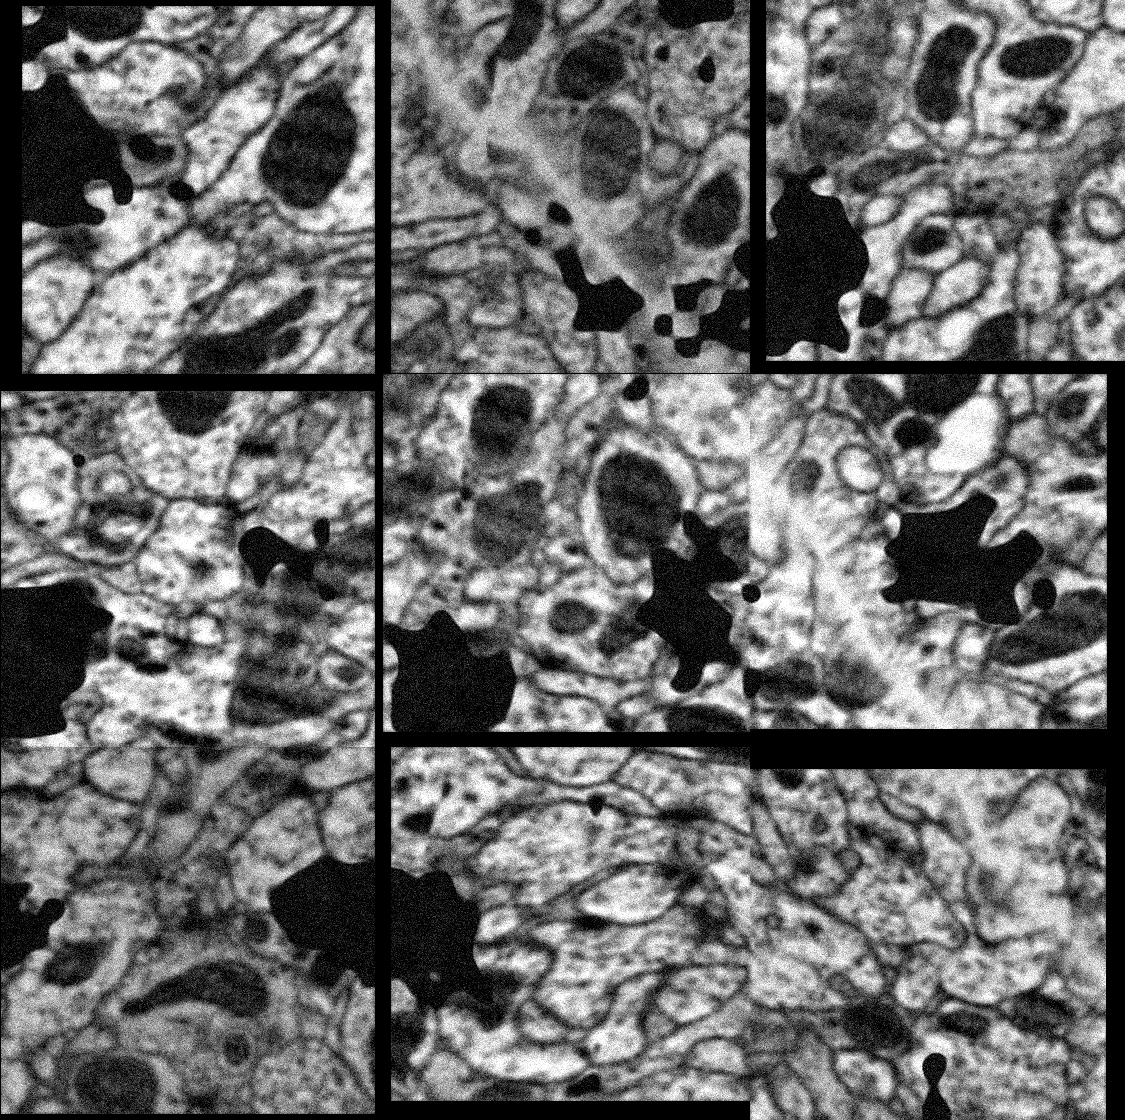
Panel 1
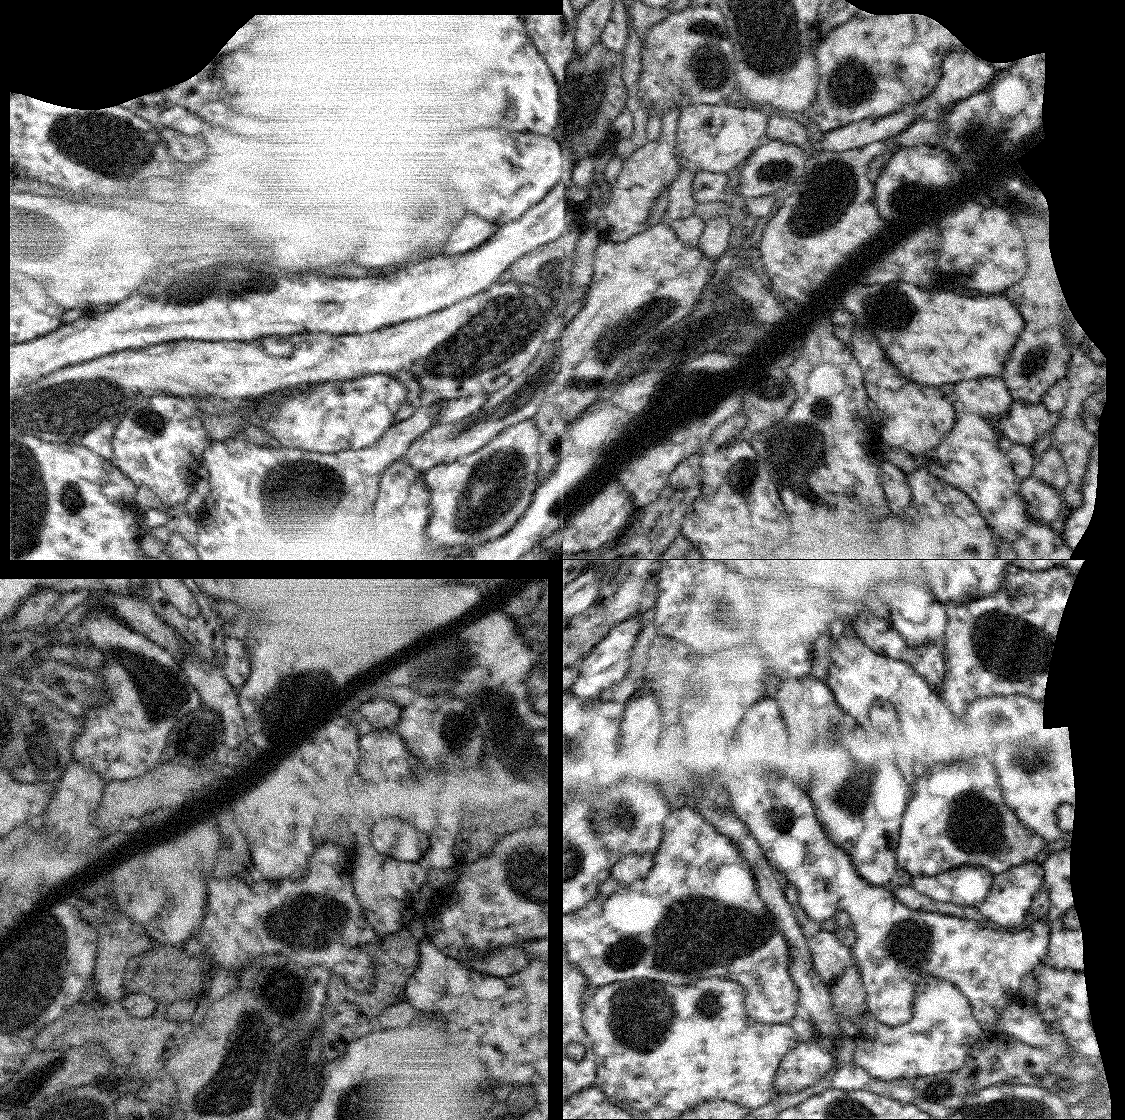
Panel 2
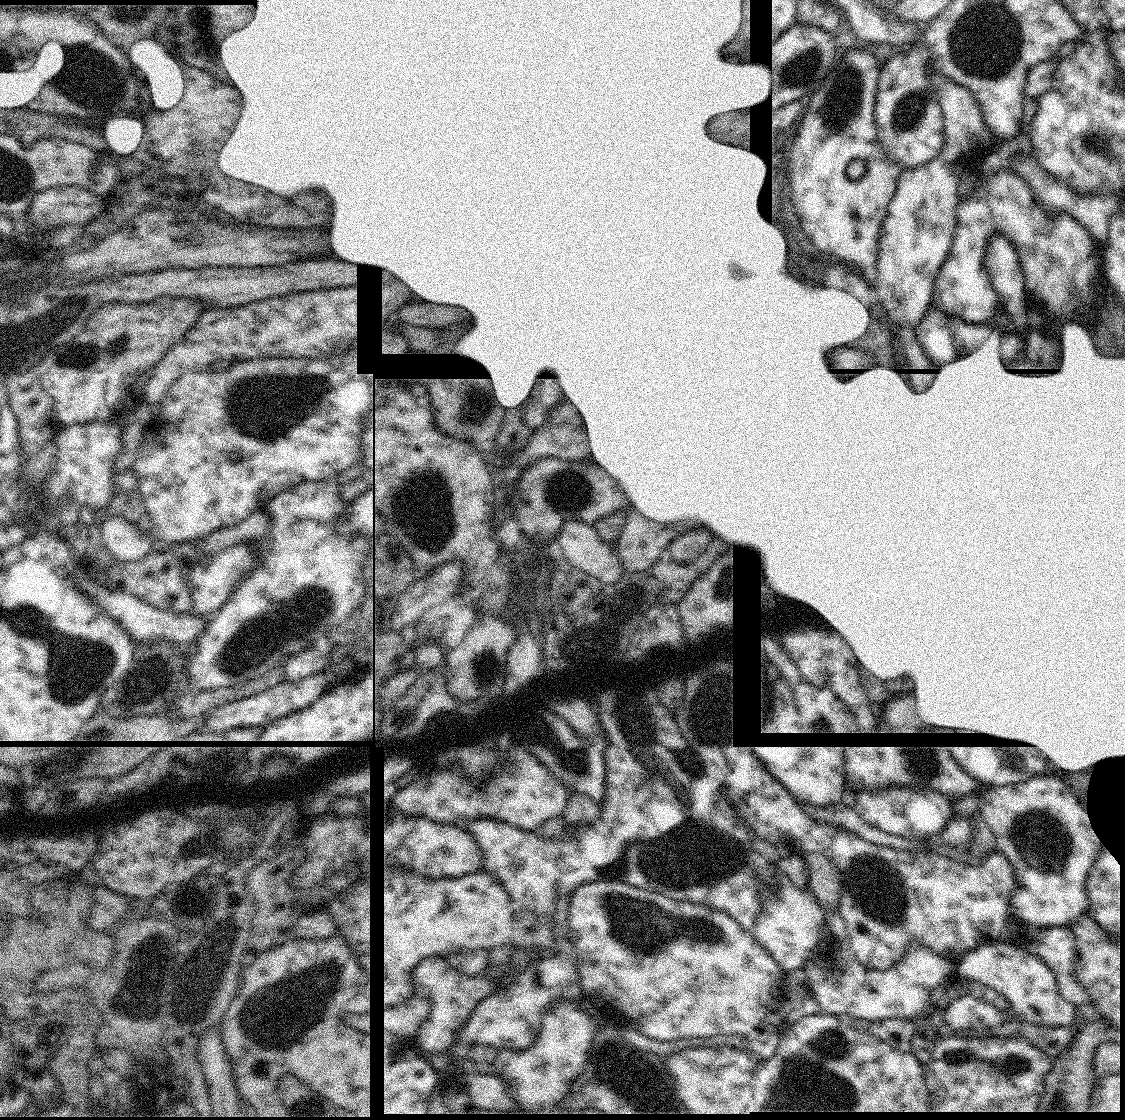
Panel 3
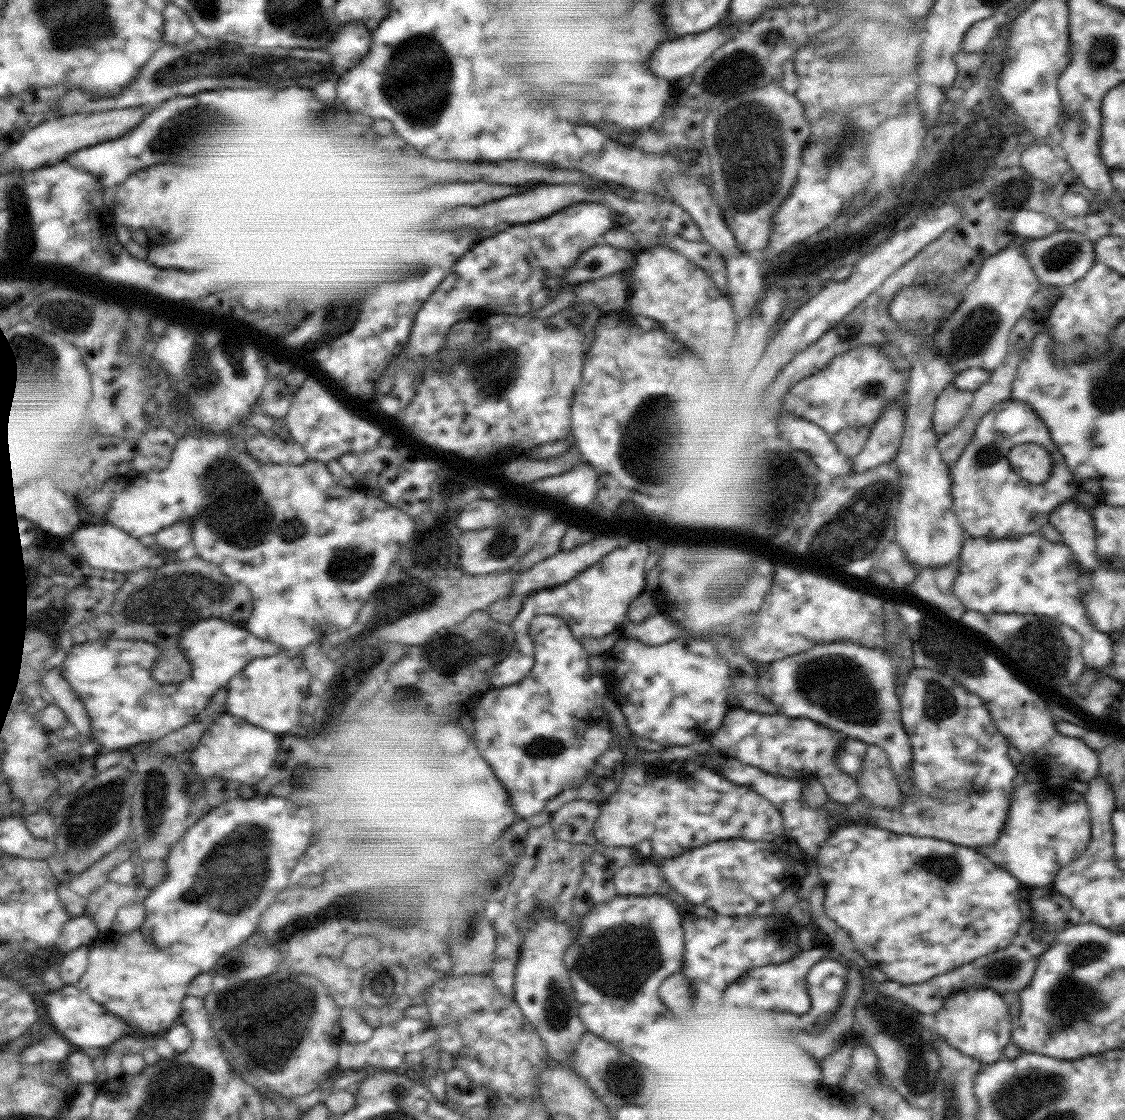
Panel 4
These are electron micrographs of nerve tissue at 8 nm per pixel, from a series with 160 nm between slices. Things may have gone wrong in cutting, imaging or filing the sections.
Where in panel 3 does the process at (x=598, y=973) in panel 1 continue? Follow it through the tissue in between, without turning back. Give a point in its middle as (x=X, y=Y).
(x=454, y=996)

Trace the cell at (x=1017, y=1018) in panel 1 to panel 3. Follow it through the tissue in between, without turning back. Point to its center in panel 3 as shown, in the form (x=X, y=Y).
(x=897, y=1033)

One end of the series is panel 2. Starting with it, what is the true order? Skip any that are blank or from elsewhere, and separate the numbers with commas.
2, 3, 4, 1

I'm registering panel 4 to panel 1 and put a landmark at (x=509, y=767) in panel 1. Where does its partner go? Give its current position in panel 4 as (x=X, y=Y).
(x=624, y=726)

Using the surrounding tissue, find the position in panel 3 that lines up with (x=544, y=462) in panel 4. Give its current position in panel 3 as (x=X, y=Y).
(x=326, y=492)

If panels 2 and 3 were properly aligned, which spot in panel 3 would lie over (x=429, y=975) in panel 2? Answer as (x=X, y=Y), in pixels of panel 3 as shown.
(x=363, y=871)

